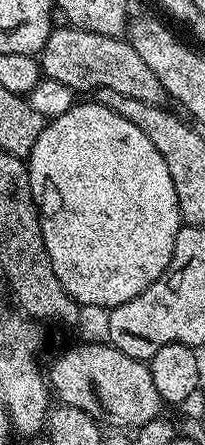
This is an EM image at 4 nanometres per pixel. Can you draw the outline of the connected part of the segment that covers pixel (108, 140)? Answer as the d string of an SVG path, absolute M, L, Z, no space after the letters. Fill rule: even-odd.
M75 102L66 113L51 119L40 138L36 138L28 167L52 270L56 270L56 278L60 278L60 286L64 286L79 305L91 304L103 310L115 308L136 298L136 294L164 274L180 227L176 186L172 186L160 150L148 142L148 134L144 134L140 126L132 126L128 118L120 118L120 114L100 103Z

